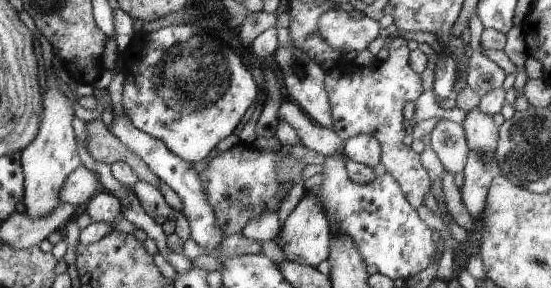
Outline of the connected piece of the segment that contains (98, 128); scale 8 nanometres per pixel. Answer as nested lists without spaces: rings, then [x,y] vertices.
[[[100,119],[91,120],[86,125],[86,148],[93,160],[109,166],[113,162],[125,162],[130,168],[133,168],[139,181],[147,182],[158,188],[161,180],[155,175],[155,172],[139,158],[139,154],[133,154],[117,136],[113,136],[108,126],[105,126]]]

